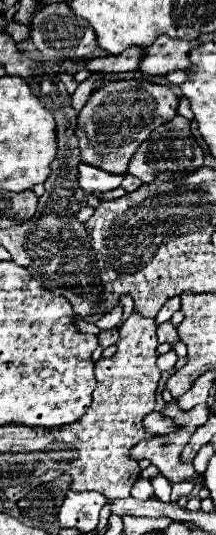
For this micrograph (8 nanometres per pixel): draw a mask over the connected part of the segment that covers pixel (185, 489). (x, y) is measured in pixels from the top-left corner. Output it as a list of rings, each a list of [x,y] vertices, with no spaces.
[[[174,483],[172,485],[172,503],[176,503],[176,499],[180,497],[188,497],[192,493],[194,485],[192,483]]]

